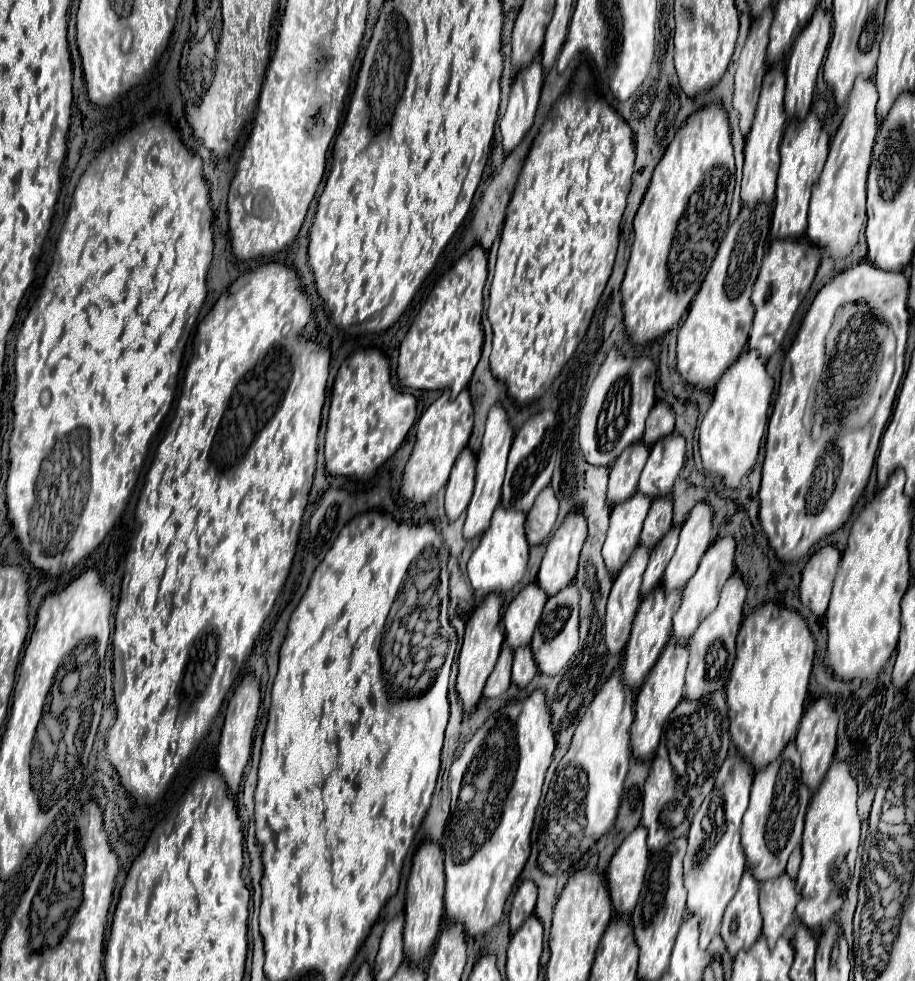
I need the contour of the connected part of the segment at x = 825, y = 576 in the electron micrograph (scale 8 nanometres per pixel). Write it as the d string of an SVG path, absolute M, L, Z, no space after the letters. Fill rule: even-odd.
M827 545L811 555L811 559L807 561L801 573L801 585L799 585L801 603L809 607L817 617L825 615L839 557L841 557L839 549L835 549L833 545Z

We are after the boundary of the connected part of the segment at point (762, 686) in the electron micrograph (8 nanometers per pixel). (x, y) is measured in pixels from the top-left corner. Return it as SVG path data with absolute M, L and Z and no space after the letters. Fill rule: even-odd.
M765 603L745 617L737 635L737 657L725 693L731 739L755 769L775 761L795 737L807 697L813 655L815 641L807 621L797 611Z

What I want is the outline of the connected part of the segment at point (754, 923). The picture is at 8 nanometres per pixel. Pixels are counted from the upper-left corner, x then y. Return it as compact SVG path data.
M745 869L739 889L725 909L721 937L735 957L739 949L749 949L761 935L761 915L759 915L759 883L753 879L751 869Z

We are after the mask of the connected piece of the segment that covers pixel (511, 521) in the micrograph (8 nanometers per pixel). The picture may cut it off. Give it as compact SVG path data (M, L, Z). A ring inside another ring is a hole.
M499 505L491 517L489 529L481 535L479 547L473 551L467 563L467 577L471 587L475 589L477 601L481 601L489 593L507 593L517 585L525 573L529 559L529 543L525 539L525 513L515 509L505 509Z

